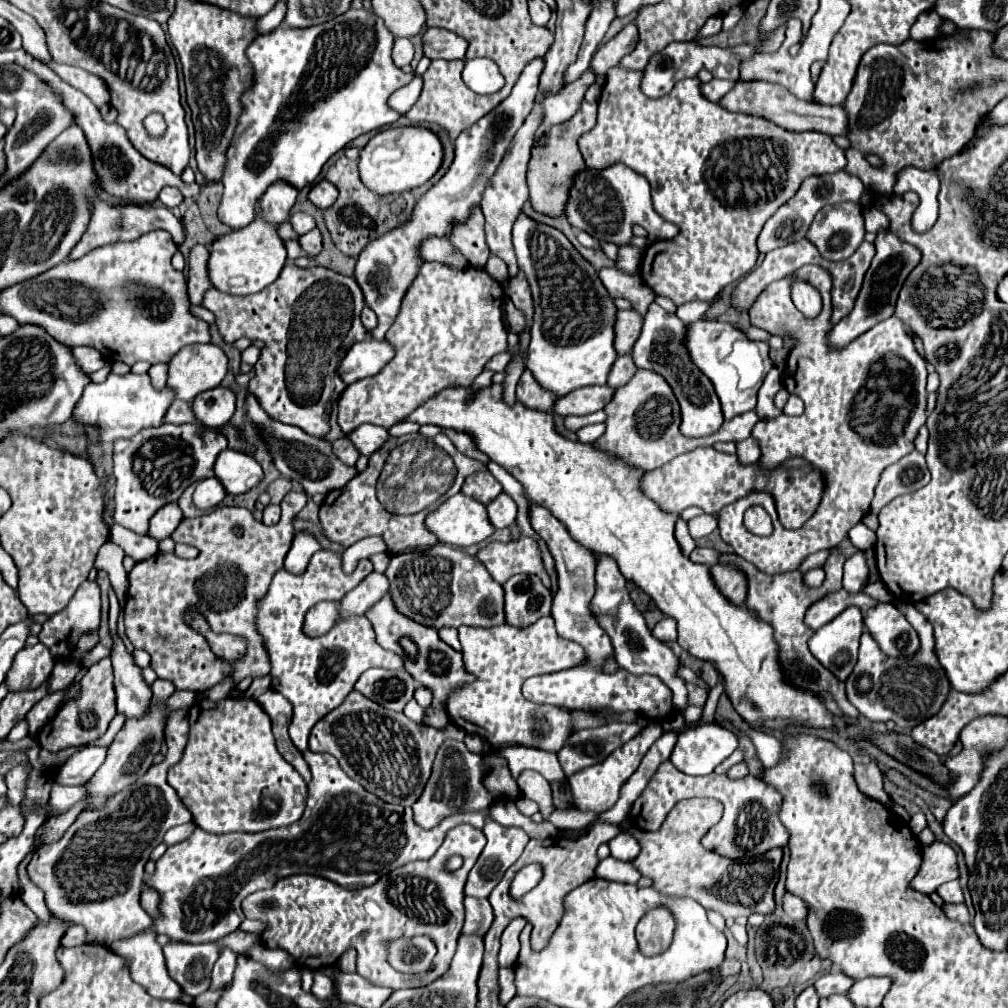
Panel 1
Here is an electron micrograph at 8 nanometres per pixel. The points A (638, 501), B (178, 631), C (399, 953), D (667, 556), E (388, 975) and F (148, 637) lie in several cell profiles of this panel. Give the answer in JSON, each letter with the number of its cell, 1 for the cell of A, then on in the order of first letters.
{"A":1,"B":2,"C":3,"D":1,"E":4,"F":2}

